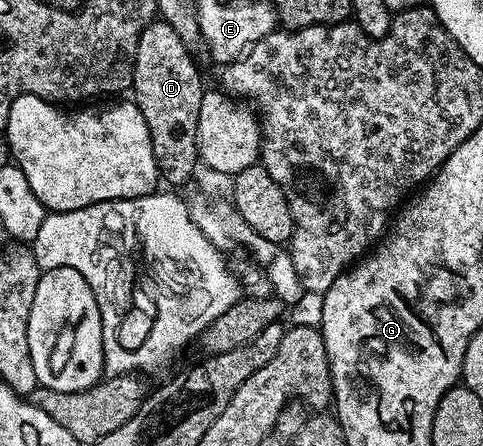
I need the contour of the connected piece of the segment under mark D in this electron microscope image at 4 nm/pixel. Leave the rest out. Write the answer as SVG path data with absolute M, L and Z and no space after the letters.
M154 19L143 31L139 39L139 47L133 64L133 83L131 86L132 100L136 101L139 111L143 111L143 119L147 119L147 127L151 131L151 147L155 151L155 163L160 180L166 186L185 185L193 177L193 172L199 169L197 155L197 124L199 123L199 107L201 106L201 73L193 62L194 54L175 35L172 27L166 21Z

